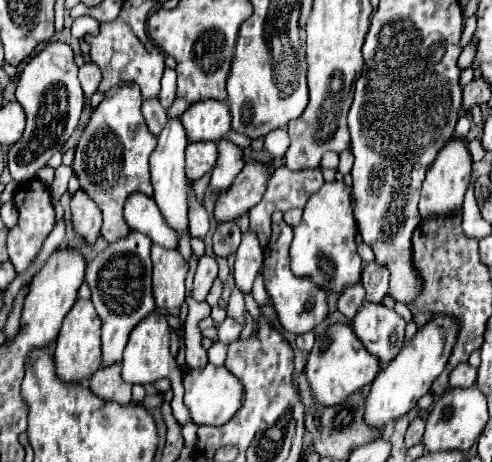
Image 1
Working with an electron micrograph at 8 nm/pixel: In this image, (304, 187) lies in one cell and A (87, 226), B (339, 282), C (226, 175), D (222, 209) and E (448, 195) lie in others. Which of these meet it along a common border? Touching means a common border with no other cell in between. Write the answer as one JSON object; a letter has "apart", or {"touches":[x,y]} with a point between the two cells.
{"A":"apart","B":{"touches":[313,193]},"C":"apart","D":{"touches":[264,192]},"E":"apart"}

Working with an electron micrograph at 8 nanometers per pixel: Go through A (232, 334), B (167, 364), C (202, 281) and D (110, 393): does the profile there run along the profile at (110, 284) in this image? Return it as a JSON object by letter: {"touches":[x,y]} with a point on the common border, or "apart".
{"A":"apart","B":{"touches":[131,331]},"C":"apart","D":{"touches":[111,363]}}

